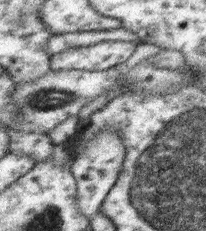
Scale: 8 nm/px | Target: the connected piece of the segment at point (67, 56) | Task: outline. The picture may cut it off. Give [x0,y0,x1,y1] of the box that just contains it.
[51,41,135,71]

